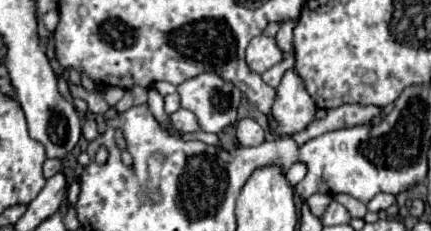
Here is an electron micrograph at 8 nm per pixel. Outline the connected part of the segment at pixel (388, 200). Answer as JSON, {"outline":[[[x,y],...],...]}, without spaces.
{"outline":[[[377,194],[369,204],[367,208],[371,212],[379,212],[379,210],[389,210],[393,204],[397,204],[397,198],[393,194]]]}

